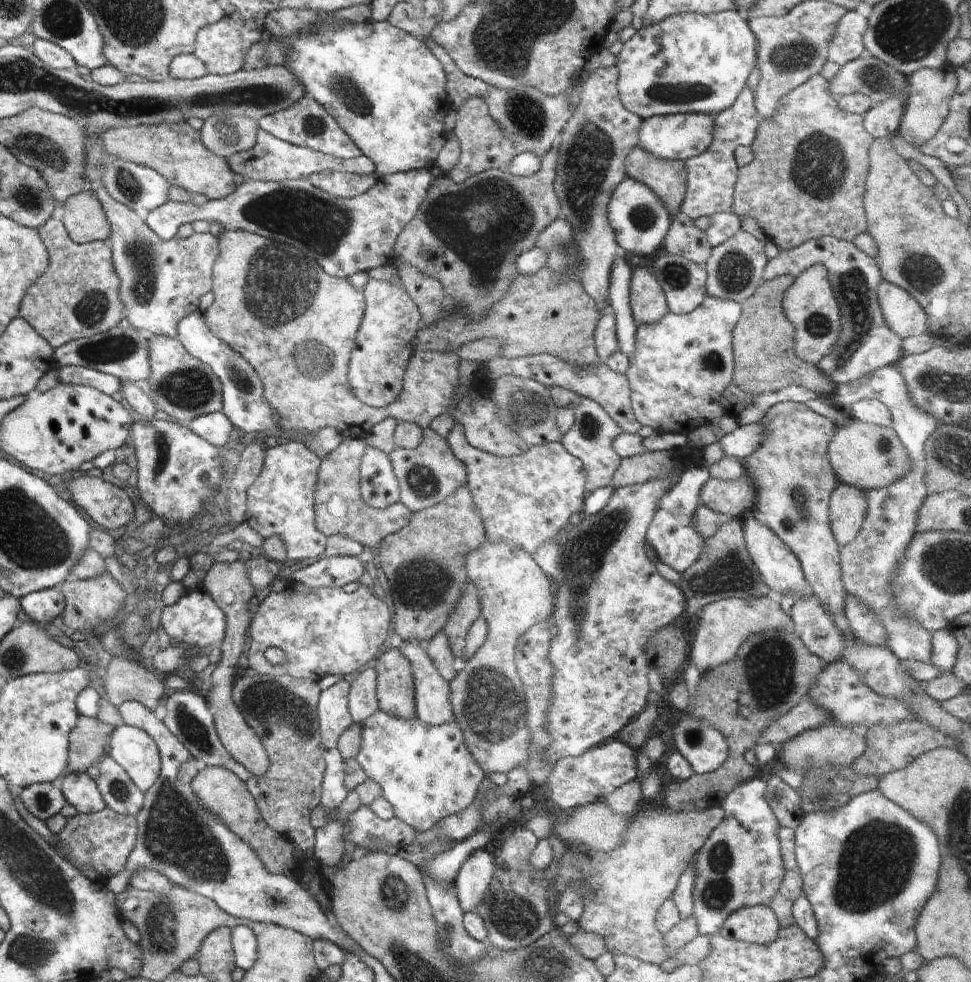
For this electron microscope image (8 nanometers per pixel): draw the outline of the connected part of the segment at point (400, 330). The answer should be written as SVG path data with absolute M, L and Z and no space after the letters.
M370 279L361 290L365 296L365 313L350 357L349 383L353 393L366 405L385 407L394 402L402 390L405 370L414 351L412 339L423 318L402 286Z

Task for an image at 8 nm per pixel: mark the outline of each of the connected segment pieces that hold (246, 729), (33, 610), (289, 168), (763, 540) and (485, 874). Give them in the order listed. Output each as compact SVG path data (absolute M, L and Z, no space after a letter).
M218 666L214 672L212 672L212 684L214 684L210 692L204 694L207 699L207 705L211 710L215 727L224 745L224 748L230 753L230 756L236 762L239 762L248 770L251 775L255 777L263 777L269 771L269 756L267 755L265 746L257 734L252 730L246 722L242 712L240 712L238 706L236 706L232 696L232 682L234 682L234 668L222 668Z
M59 587L34 591L20 599L20 607L28 620L55 621L58 615L63 614L65 596Z
M258 129L255 145L247 151L226 157L228 166L239 181L272 181L282 182L290 179L307 179L312 173L319 172L347 172L359 175L369 175L375 172L375 164L366 156L360 155L353 159L341 159L323 152L295 145Z
M754 509L740 517L743 524L743 537L751 559L754 561L758 572L765 583L771 588L771 592L778 599L785 590L795 592L794 600L806 595L809 591L803 570L798 557L784 544L768 525L759 523L754 514Z
M490 848L476 849L459 868L454 884L462 910L472 911L479 905L492 880L495 866Z

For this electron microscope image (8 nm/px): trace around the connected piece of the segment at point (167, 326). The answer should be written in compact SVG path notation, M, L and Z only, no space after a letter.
M90 137L90 170L86 170L86 174L90 174L90 182L94 186L94 194L100 200L106 218L110 225L110 242L114 244L114 258L118 258L118 274L122 276L120 286L120 297L125 303L127 310L126 318L134 329L142 330L152 335L166 335L170 338L176 338L178 323L187 314L193 313L198 309L200 298L202 295L210 292L210 286L213 283L213 266L217 259L220 243L211 233L193 233L188 238L181 238L174 235L171 239L162 240L154 231L138 217L136 211L129 206L124 206L118 202L112 195L108 194L102 186L102 170L106 168L110 160L110 156L106 154L100 138Z

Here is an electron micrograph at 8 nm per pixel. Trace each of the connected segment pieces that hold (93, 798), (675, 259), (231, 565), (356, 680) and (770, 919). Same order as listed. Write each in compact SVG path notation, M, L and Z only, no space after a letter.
M86 772L65 773L57 784L64 792L66 800L80 814L98 813L106 807L97 783Z
M660 256L654 262L653 273L665 294L670 313L683 315L692 312L707 295L704 265L683 256Z
M242 559L232 562L214 562L209 568L202 586L227 616L225 637L221 644L222 660L220 660L220 664L234 664L238 660L240 652L244 650L252 618L250 612L254 612L254 610L248 610L248 602L254 596L255 588L247 573L247 566Z
M364 668L350 679L349 713L351 719L360 725L379 709L376 687L377 674L374 668Z
M754 905L734 911L724 921L720 935L737 941L769 945L778 938L781 927L769 906Z

